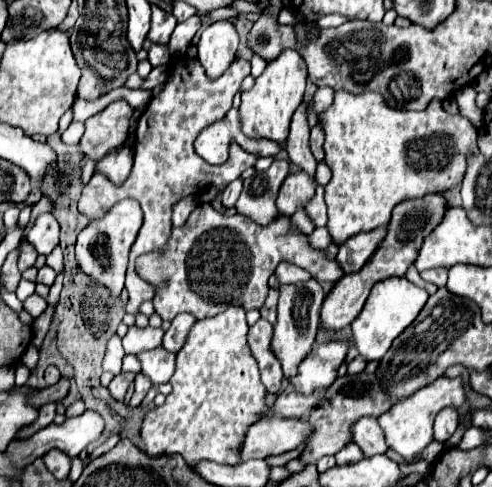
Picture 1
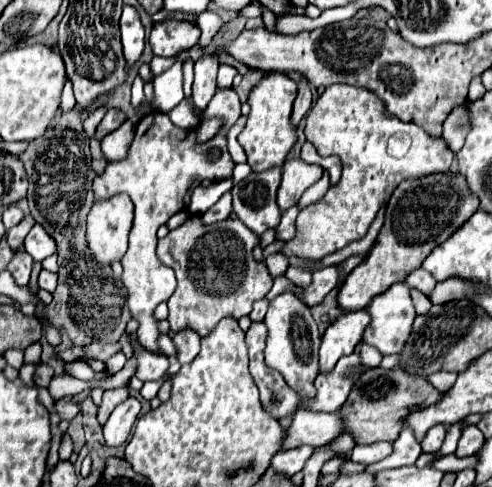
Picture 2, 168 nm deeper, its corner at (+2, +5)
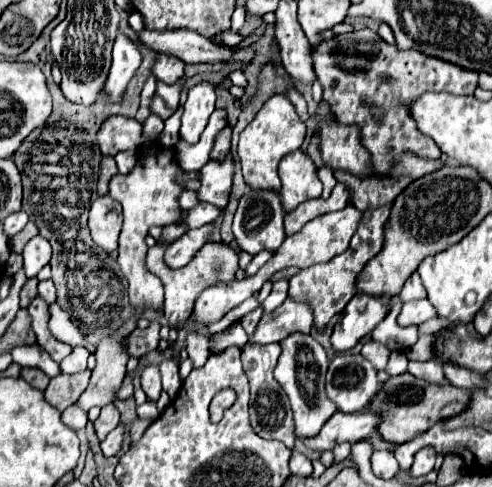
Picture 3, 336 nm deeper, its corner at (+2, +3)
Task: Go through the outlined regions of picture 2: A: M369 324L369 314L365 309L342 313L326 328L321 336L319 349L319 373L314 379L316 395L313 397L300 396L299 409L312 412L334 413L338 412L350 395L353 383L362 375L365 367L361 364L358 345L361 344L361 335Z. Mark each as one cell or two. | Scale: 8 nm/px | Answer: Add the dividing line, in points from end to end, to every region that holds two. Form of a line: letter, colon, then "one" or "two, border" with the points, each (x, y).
A: two, border (357, 350), (355, 349), (348, 355), (344, 355), (327, 373), (319, 373)

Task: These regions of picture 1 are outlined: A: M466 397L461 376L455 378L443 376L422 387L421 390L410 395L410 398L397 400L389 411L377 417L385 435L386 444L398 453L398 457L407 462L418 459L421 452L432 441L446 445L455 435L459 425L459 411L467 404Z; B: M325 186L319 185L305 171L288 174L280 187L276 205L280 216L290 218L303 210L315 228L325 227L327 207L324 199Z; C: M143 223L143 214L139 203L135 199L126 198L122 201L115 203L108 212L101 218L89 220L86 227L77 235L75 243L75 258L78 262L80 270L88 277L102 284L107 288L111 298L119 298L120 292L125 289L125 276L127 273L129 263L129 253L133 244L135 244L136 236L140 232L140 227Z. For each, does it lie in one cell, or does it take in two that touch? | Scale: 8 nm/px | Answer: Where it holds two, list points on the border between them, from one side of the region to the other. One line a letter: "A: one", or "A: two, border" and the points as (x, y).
A: two, border (458, 411), (451, 406), (446, 406), (435, 417), (432, 426), (433, 440)
B: two, border (318, 184), (313, 192), (313, 197), (303, 209)
C: one

